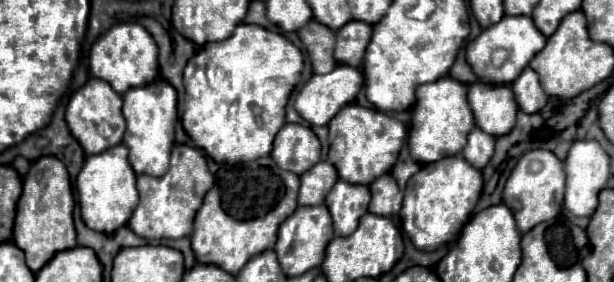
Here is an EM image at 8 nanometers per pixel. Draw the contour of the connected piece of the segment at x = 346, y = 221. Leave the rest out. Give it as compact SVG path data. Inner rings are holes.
M339 179L329 191L325 205L333 217L335 237L347 237L357 229L359 219L367 213L369 189L365 185L349 185Z

